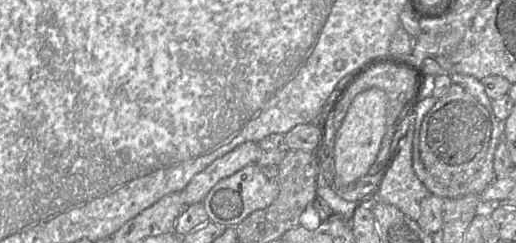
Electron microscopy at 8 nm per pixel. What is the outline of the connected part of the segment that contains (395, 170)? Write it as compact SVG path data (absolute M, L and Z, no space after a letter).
M414 124L398 143L395 160L386 172L375 194L376 200L393 205L412 220L420 216L420 202L429 191L418 179L412 166Z

